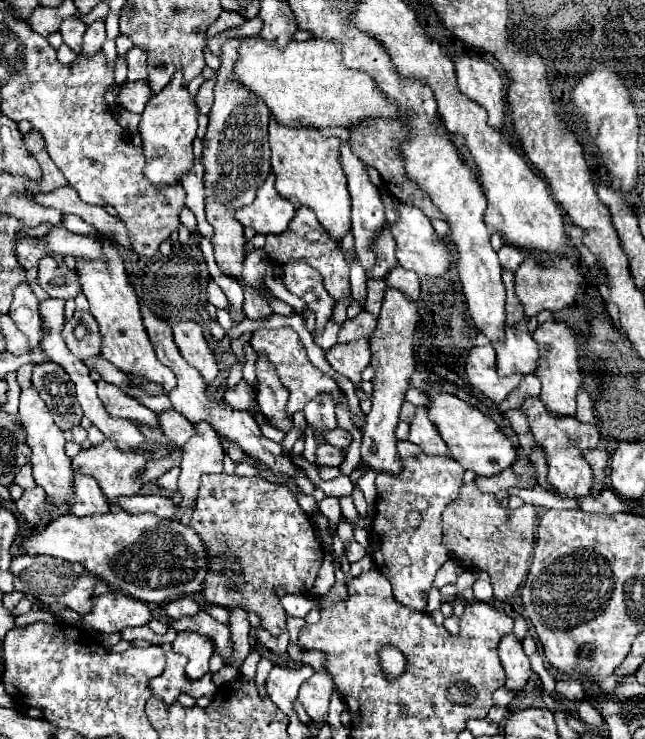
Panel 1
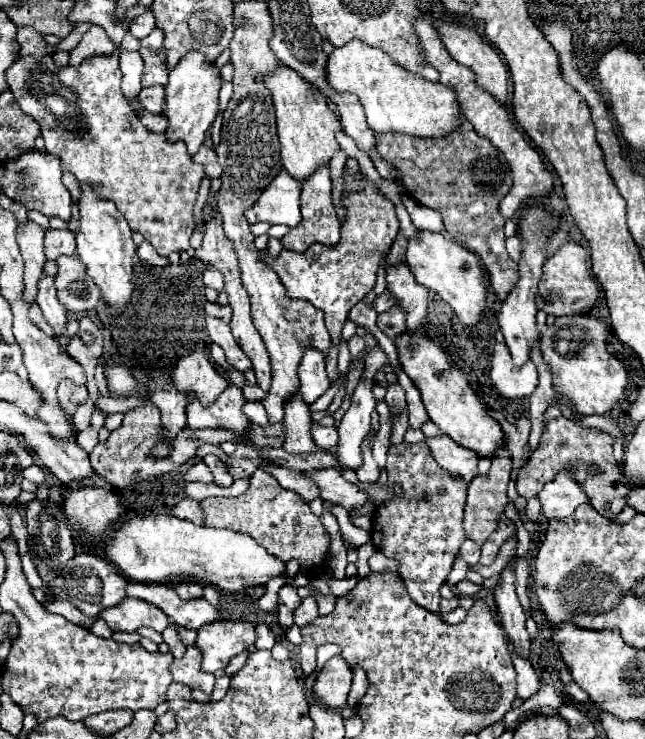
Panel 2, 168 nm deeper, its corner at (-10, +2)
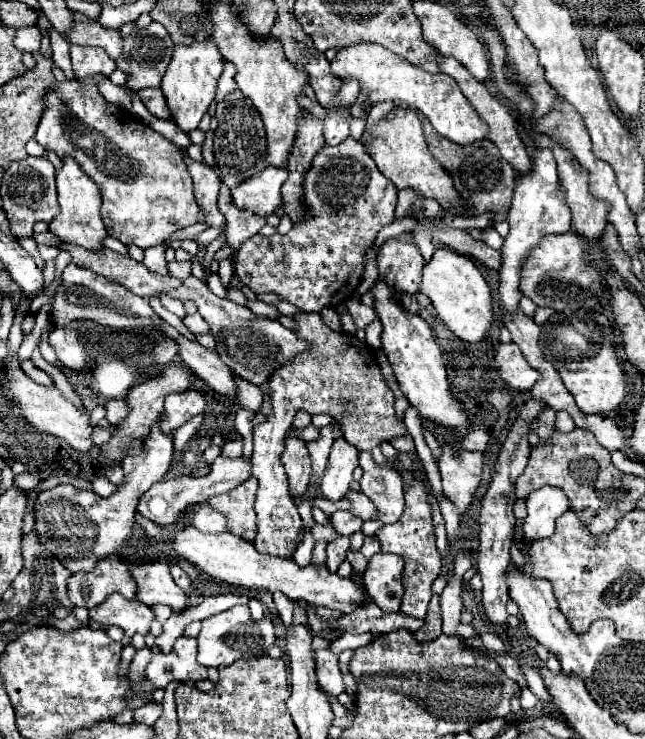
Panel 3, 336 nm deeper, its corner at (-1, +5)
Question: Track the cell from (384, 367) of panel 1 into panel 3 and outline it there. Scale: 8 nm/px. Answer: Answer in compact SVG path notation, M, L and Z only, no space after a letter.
M409 233L387 239L377 251L379 277L399 293L415 295L421 283L421 269L425 259L415 247Z

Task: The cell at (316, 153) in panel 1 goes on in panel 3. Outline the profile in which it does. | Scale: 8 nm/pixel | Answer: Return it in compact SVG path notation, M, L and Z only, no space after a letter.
M215 1L211 7L213 17L213 39L221 51L221 55L237 67L235 81L245 97L253 101L257 107L267 133L267 161L275 167L285 167L289 153L293 149L293 139L297 137L297 125L303 117L305 109L297 103L303 97L303 89L309 83L309 77L295 69L281 53L281 45L277 41L255 41L245 25L239 21L239 11L229 5L229 1Z

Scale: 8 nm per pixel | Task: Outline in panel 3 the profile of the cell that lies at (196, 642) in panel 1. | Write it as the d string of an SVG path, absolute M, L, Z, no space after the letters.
M237 605L229 611L217 613L213 617L207 617L201 621L201 633L197 635L199 651L197 661L205 667L219 667L219 665L231 665L239 657L251 657L267 653L267 649L275 643L275 627L271 619L263 619L255 625L255 621L249 615L247 605Z

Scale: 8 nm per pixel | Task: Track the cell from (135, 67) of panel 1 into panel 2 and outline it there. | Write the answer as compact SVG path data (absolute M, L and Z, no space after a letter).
M154 30L150 36L140 40L140 56L144 60L142 86L166 86L168 84L168 68L166 68L166 50L164 50L164 32Z

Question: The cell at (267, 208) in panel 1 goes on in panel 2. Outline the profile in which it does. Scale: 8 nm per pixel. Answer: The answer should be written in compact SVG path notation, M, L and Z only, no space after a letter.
M282 170L260 194L254 206L246 210L246 218L250 224L270 222L270 224L286 224L290 228L298 226L300 182L294 180L286 170Z

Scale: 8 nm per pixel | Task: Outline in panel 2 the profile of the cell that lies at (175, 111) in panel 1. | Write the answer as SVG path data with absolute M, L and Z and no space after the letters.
M188 52L176 68L170 70L170 82L166 86L166 116L170 120L170 126L166 130L170 142L182 140L190 154L196 154L196 150L202 146L206 130L212 126L216 114L218 114L218 92L222 88L222 76L220 70L212 62L206 62L206 56L202 52Z

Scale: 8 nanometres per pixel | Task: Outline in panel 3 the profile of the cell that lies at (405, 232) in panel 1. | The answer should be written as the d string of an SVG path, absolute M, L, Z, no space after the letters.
M439 247L433 257L423 265L421 293L431 299L441 321L463 341L479 341L487 335L493 319L493 301L487 281L467 255L459 255L451 249Z

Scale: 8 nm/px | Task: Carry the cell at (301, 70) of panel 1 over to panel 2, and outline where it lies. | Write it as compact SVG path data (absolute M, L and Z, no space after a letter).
M360 40L336 48L326 66L330 88L338 92L354 92L366 110L368 126L374 132L402 132L410 136L446 136L462 122L460 104L454 88L428 82L426 78L408 72L406 68L392 62L388 54L372 48Z

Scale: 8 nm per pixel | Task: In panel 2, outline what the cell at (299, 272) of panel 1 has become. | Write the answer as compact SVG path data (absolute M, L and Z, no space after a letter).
M346 168L342 172L344 180L344 196L342 206L346 208L344 222L340 226L340 240L334 246L312 244L304 252L282 250L280 256L270 256L268 252L258 252L260 262L268 264L280 278L286 288L286 296L294 300L306 300L314 308L322 310L326 316L326 328L334 340L334 348L330 350L326 370L330 378L336 378L336 358L338 358L338 342L342 326L348 318L348 312L354 304L358 304L376 284L376 270L384 258L386 248L394 242L398 234L398 216L394 204L378 190L374 182L370 182L364 174L360 178L352 176Z

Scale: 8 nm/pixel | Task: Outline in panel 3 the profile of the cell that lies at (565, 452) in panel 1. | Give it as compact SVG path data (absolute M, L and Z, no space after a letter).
M551 485L541 487L527 497L527 517L523 521L525 539L535 541L553 535L555 519L569 511L569 499L561 489L553 489Z

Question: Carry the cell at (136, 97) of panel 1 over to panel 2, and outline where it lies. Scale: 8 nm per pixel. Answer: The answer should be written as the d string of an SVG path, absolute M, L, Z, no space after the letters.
M154 86L154 88L142 88L140 92L140 102L144 106L144 110L152 112L152 114L162 114L166 100L164 100L164 88L162 86Z

